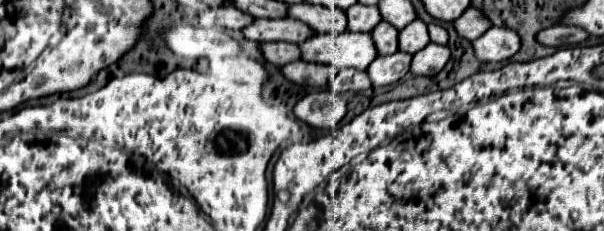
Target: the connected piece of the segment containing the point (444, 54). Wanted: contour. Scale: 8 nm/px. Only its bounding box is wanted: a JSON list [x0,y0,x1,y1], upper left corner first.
[412,42,450,76]

